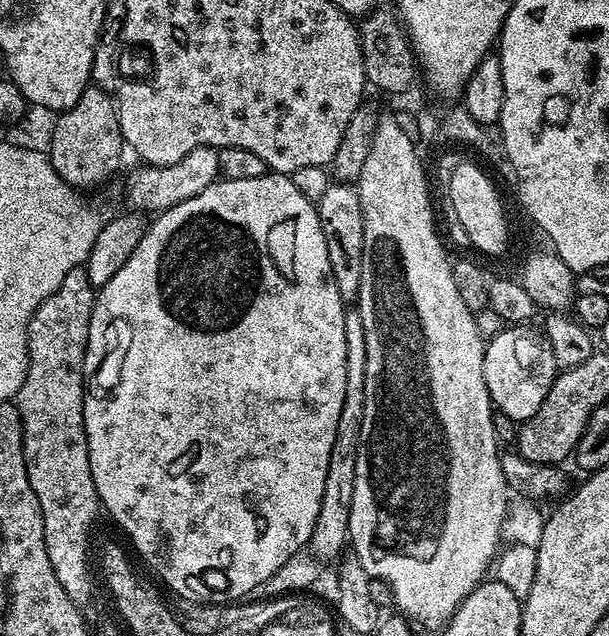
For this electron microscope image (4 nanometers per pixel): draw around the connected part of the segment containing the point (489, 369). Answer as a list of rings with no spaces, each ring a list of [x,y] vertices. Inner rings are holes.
[[[509,325],[491,340],[488,340],[483,352],[483,368],[485,369],[486,388],[489,389],[491,402],[494,408],[503,415],[507,415],[516,423],[522,423],[537,413],[541,403],[552,387],[558,367],[553,357],[550,342],[537,331],[531,331],[527,325]]]

